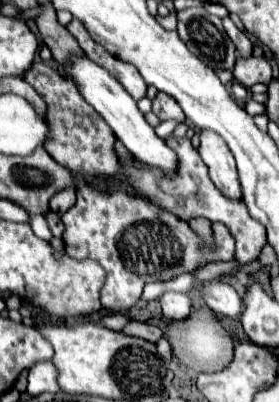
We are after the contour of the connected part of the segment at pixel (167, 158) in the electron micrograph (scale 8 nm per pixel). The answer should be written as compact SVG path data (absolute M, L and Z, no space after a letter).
M71 58L71 64L65 68L65 72L77 82L83 98L105 118L105 122L111 126L115 136L125 144L125 148L135 158L139 158L139 162L159 168L167 178L177 176L179 158L177 158L175 150L171 150L167 146L167 142L155 134L155 130L147 124L145 116L139 112L137 102L127 94L127 90L111 74L107 74L107 70L103 70L89 58Z

